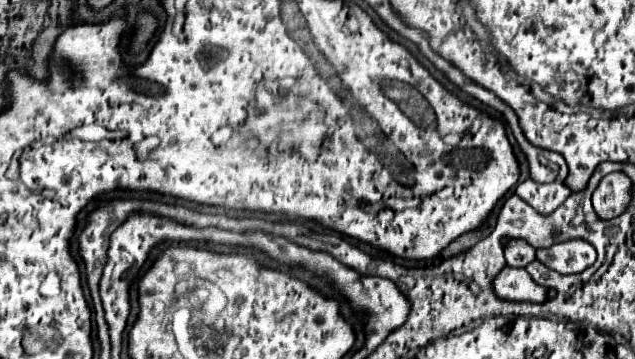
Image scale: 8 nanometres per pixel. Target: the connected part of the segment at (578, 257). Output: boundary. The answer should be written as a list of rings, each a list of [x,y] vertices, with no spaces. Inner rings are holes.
[[[582,239],[554,244],[550,248],[536,250],[536,259],[560,274],[576,274],[594,264],[595,248]]]

